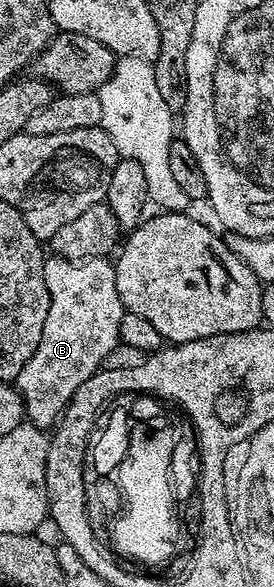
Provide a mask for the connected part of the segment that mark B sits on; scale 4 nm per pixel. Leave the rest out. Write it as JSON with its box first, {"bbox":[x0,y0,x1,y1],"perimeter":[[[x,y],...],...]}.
{"bbox":[16,257,124,429],"perimeter":[[[106,257],[81,261],[47,258],[44,285],[48,285],[50,298],[48,321],[44,321],[36,353],[20,369],[16,390],[23,401],[25,418],[35,427],[50,429],[57,424],[72,393],[100,370],[104,357],[118,346],[124,308],[120,293],[116,293],[114,263]]]}

